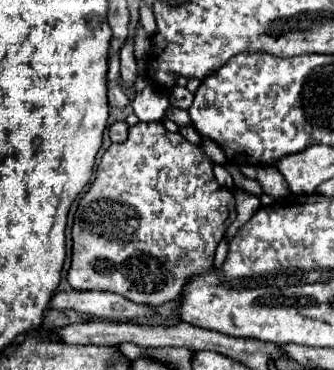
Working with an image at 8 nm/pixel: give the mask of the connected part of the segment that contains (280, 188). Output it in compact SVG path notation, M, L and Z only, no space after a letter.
M245 165L239 169L249 179L255 179L261 185L265 195L271 195L275 199L289 195L289 185L287 185L285 177L277 171L277 167L249 167L249 165Z

